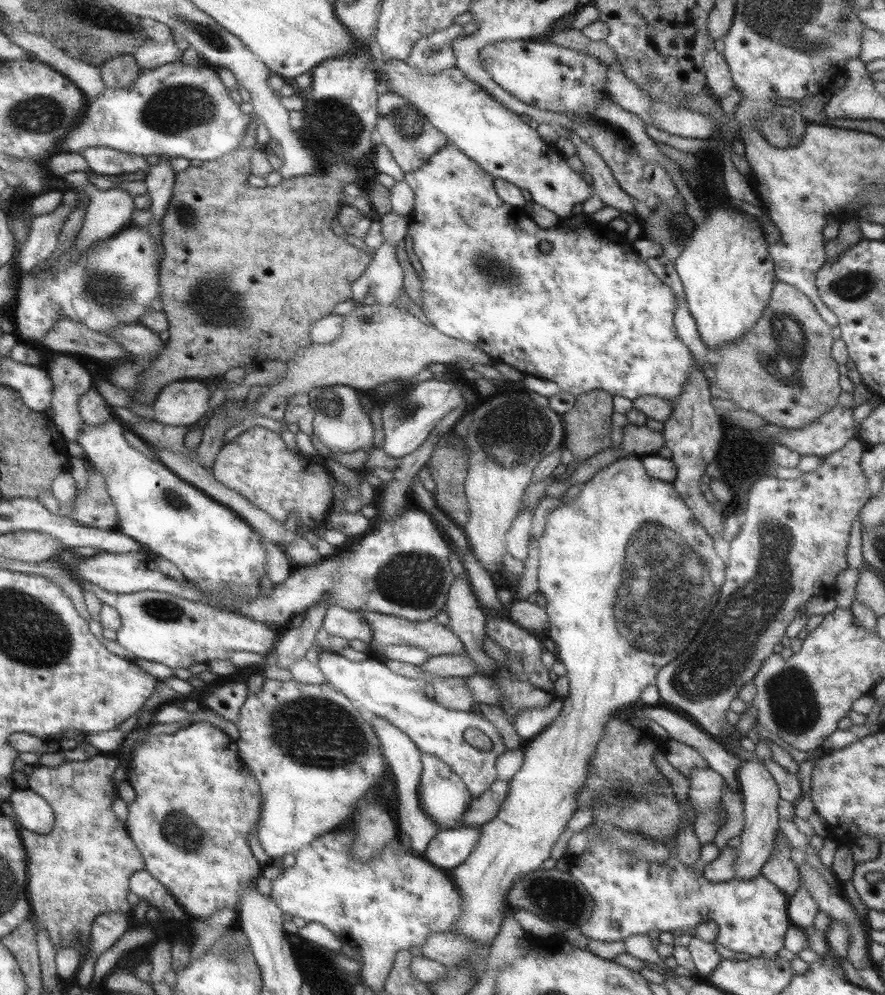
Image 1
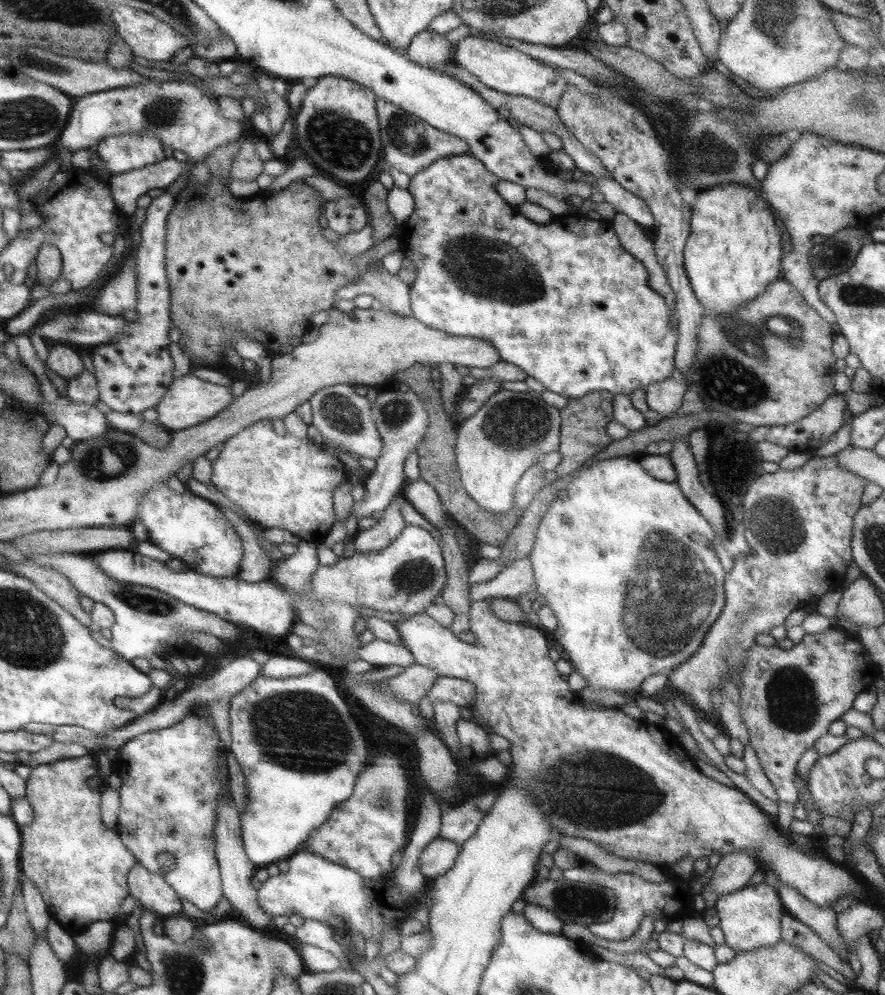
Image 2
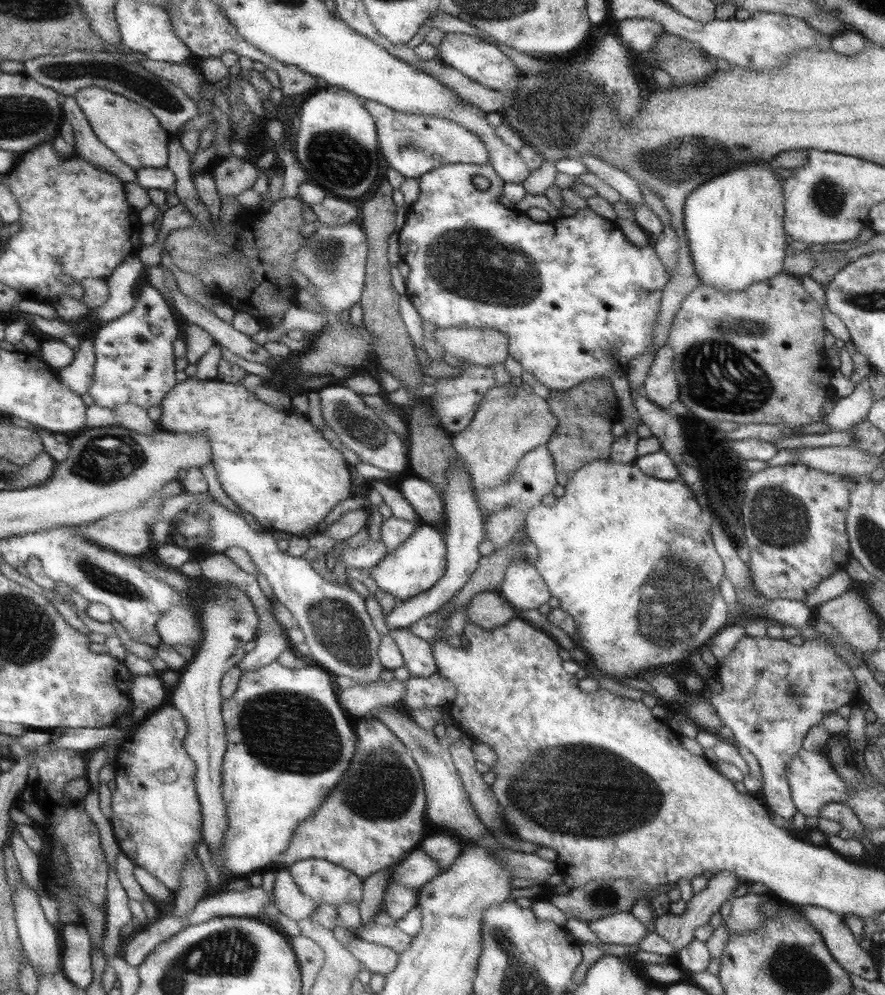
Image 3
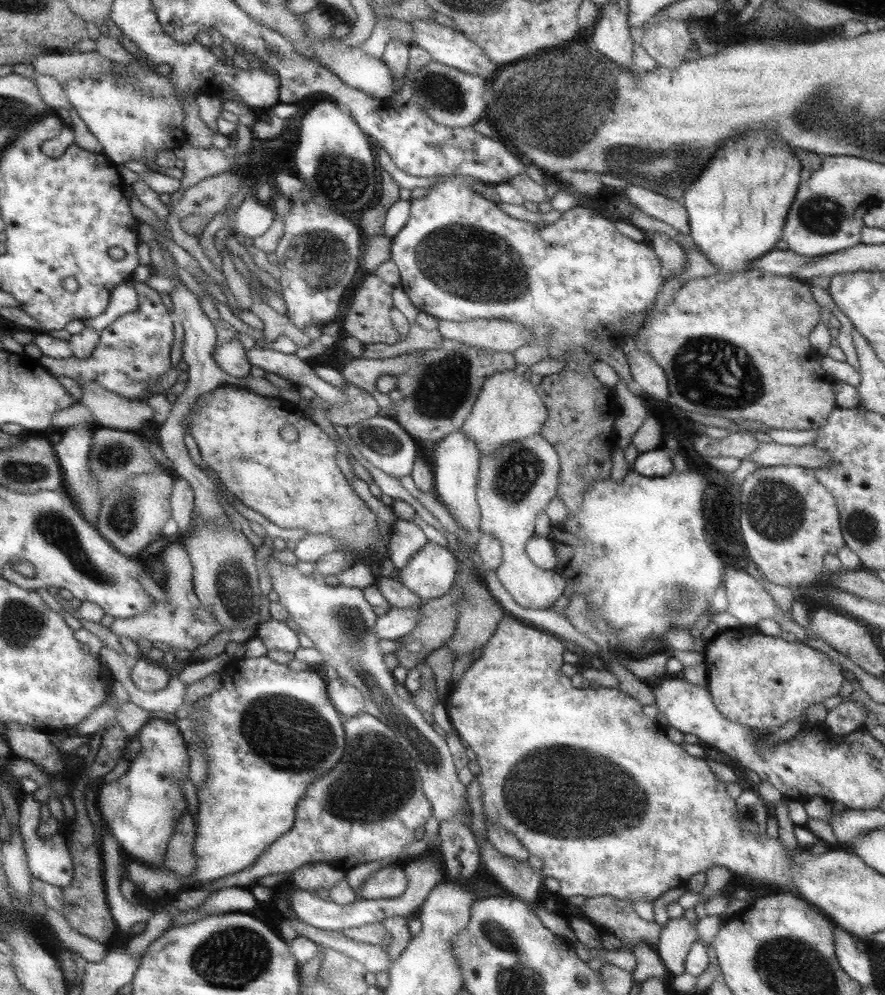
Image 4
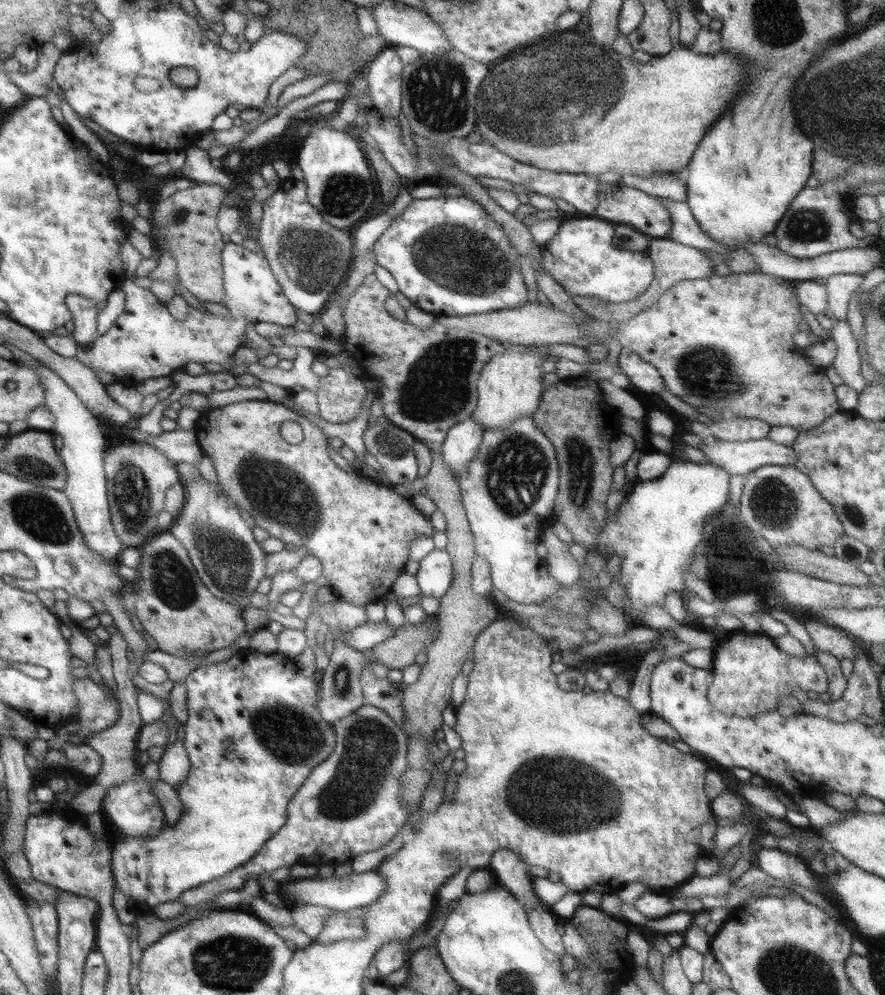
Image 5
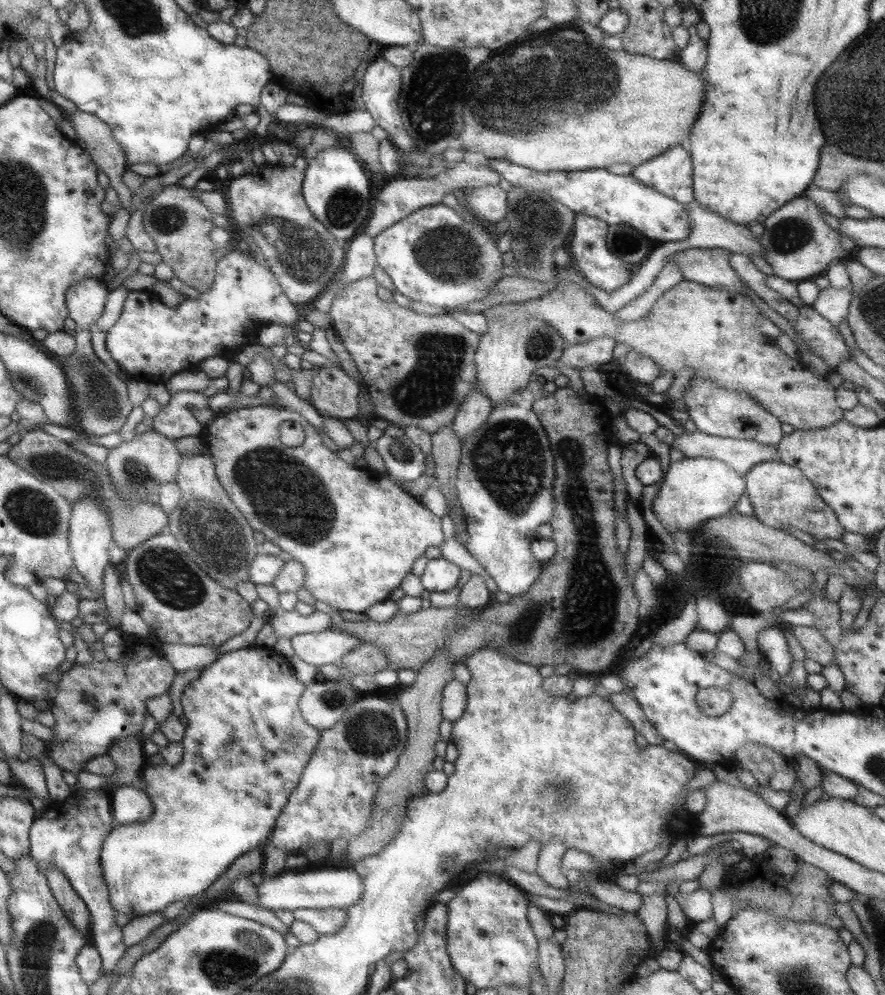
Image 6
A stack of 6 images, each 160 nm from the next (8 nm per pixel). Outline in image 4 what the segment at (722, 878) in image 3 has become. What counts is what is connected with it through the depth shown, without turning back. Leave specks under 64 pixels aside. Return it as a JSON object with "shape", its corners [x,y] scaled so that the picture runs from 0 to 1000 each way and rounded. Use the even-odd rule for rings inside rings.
{"shape":[[[775,918],[748,929],[740,955],[757,983],[774,977],[776,956],[785,948],[786,927],[786,921]]]}

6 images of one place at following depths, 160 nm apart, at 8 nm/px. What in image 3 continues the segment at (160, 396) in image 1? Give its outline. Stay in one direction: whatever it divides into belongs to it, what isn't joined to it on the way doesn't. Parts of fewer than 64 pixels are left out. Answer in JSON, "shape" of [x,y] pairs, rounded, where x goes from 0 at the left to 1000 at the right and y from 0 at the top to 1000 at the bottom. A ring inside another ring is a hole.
{"shape":[[[211,379],[193,389],[181,408],[182,417],[177,425],[183,432],[232,435],[237,440],[238,466],[250,491],[268,510],[281,516],[296,533],[318,534],[345,541],[383,505],[398,499],[393,465],[347,423],[345,415],[336,414],[330,407],[327,413],[311,413],[271,385]]]}

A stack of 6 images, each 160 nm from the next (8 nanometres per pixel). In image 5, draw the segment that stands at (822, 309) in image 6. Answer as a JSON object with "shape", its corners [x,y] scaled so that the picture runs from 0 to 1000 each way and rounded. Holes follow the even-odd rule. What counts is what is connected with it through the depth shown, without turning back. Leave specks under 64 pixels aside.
{"shape":[[[940,321],[938,340],[945,346],[945,357],[938,368],[944,376],[950,380],[954,387],[959,387],[971,394],[979,386],[971,373],[972,358],[969,357],[969,345],[966,344],[956,322]]]}

